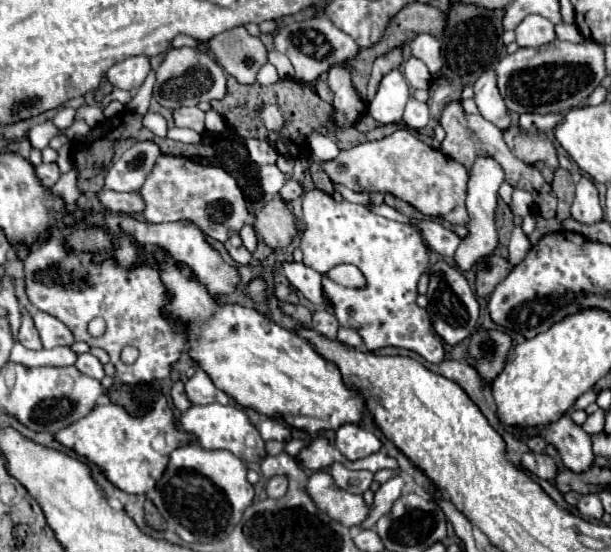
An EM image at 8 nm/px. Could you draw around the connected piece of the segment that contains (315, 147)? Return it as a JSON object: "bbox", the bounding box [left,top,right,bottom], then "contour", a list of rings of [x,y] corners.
{"bbox":[311,133,339,161],"contour":[[[313,133],[313,137],[321,137],[321,139],[315,139],[315,141],[311,141],[311,155],[317,159],[317,161],[333,161],[335,157],[337,157],[337,153],[339,153],[339,147],[331,141],[331,139],[327,139],[327,137],[323,137],[323,135],[317,135],[317,133]]]}

